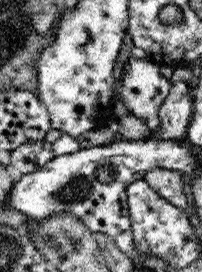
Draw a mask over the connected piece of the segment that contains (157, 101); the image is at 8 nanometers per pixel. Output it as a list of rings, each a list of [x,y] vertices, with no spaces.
[[[131,57],[127,62],[115,94],[133,116],[145,120],[151,132],[161,130],[158,108],[170,93],[172,82],[159,74],[155,61]]]

